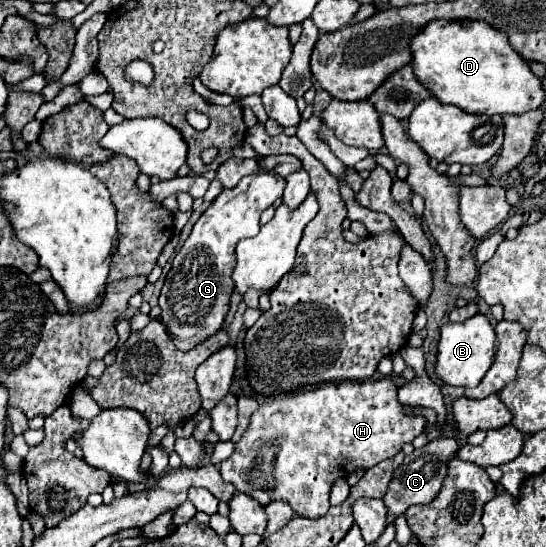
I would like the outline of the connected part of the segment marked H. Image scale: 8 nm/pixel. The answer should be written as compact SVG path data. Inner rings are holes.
M388 377L382 381L342 381L321 385L315 390L295 391L260 405L250 420L250 427L236 443L236 451L220 463L222 479L232 483L240 493L258 499L262 507L272 501L286 501L294 513L308 519L318 519L328 513L328 495L336 479L350 475L354 469L368 469L396 455L404 443L410 443L424 431L426 419L406 415L396 397L396 383ZM282 415L282 429L270 429L276 425L276 417Z

